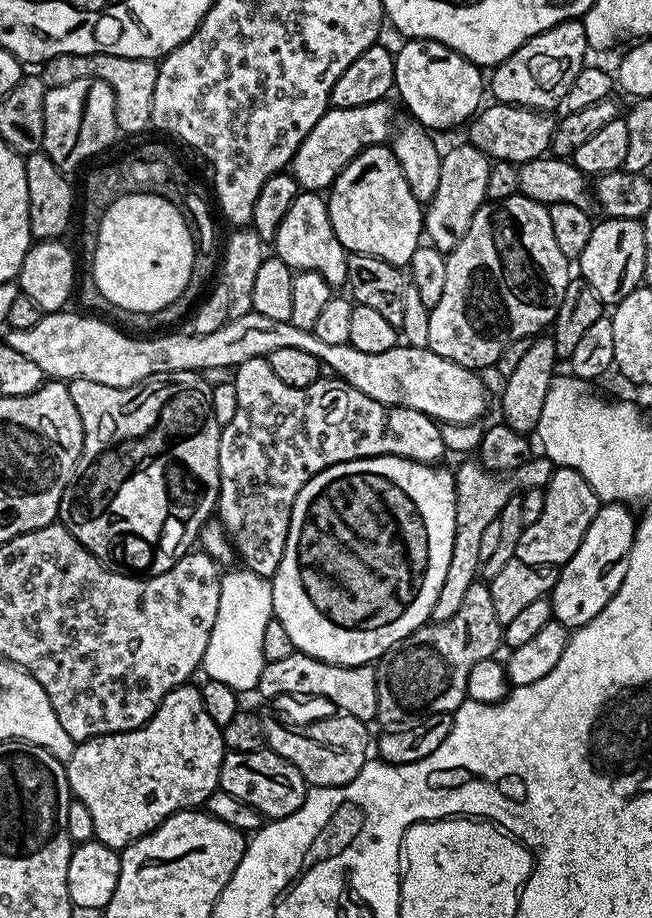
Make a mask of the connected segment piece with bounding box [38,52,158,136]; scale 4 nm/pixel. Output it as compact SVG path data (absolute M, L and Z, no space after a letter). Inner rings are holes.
M105 52L94 54L58 54L45 60L38 75L46 87L67 86L69 82L78 82L78 78L98 78L114 90L114 110L116 126L121 133L136 136L139 132L149 131L154 106L154 85L158 82L158 64L155 60L126 58Z

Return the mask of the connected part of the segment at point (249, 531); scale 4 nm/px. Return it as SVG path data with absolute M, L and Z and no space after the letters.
M263 356L250 358L250 362L242 362L235 368L234 376L236 376L234 377L234 383L238 390L238 410L234 410L234 418L230 418L230 422L221 427L220 445L218 446L218 470L220 471L218 519L224 525L224 533L232 541L235 555L240 560L239 563L247 568L248 571L259 576L270 578L278 570L278 566L282 562L282 554L286 550L286 538L290 530L290 518L292 517L294 502L298 498L302 486L306 486L306 482L310 482L310 478L314 478L322 470L342 462L361 460L363 456L401 456L407 460L416 460L420 464L436 464L443 461L440 459L446 456L444 439L440 433L441 425L433 420L431 416L422 414L418 410L379 404L374 398L362 394L362 390L354 390L354 386L350 386L345 380L321 378L315 380L309 388L286 386L286 382L282 382L282 378L278 378L278 374L274 374L274 370L270 370L268 361Z

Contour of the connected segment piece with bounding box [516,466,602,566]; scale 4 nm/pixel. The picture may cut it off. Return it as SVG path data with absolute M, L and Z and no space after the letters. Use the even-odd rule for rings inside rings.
M563 466L553 471L550 482L543 490L546 506L542 506L538 522L524 525L522 538L518 538L516 559L534 566L563 566L578 546L582 546L586 530L590 530L590 522L594 522L594 514L598 514L602 501L578 470Z

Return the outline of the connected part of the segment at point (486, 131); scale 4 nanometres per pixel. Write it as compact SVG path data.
M492 102L489 105L489 108L488 105L481 107L466 128L466 131L468 131L467 143L474 145L478 150L482 150L482 154L486 154L489 161L505 160L519 166L530 162L531 159L543 157L551 149L556 120L553 117L548 117L551 115L547 111L523 108L517 104L501 104L499 102Z

